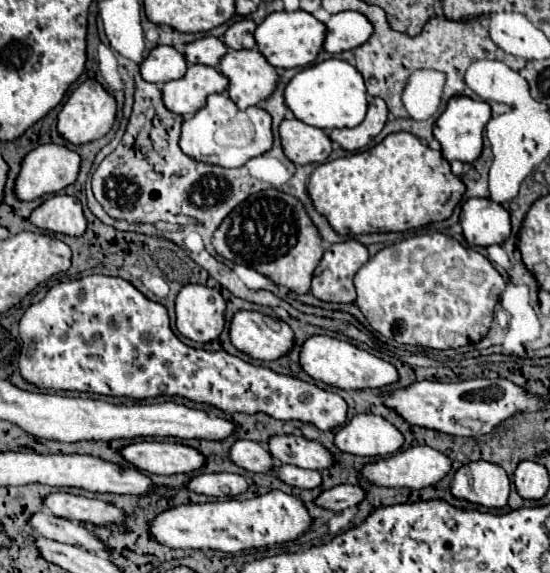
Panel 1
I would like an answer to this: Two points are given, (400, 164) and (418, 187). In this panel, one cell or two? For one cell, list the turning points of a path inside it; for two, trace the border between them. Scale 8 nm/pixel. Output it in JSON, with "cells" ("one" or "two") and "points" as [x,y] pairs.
{"cells":"one","points":[[413,171]]}

